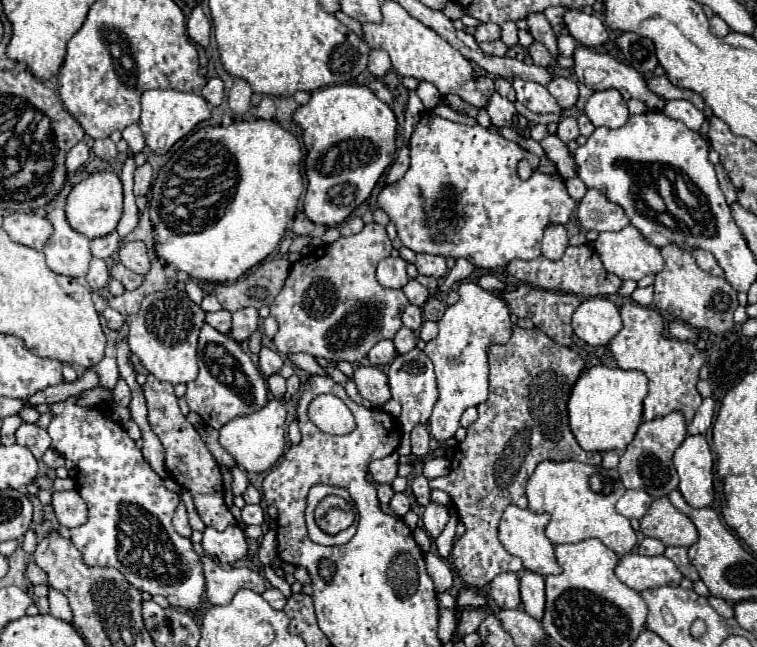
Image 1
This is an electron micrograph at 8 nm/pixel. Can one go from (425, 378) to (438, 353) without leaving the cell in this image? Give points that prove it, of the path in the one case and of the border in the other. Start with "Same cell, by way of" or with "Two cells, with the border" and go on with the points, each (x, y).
Two cells, with the border (424, 351), (425, 355), (433, 362), (438, 385), (438, 399), (427, 425)

